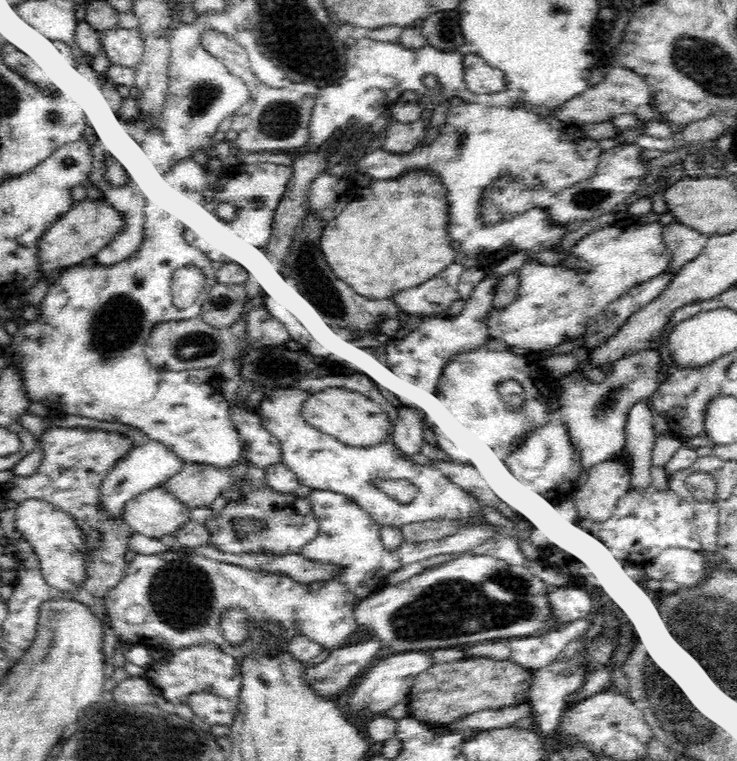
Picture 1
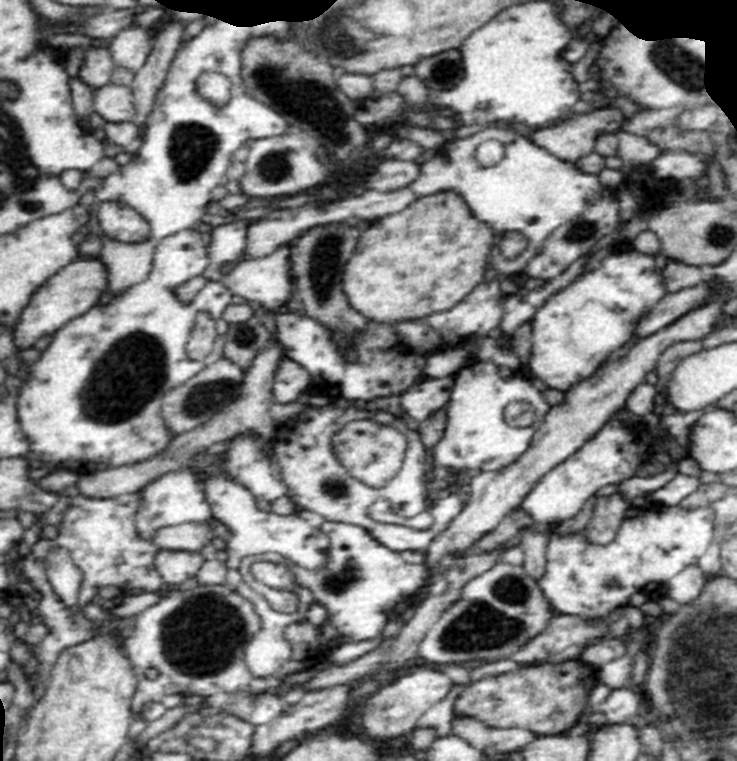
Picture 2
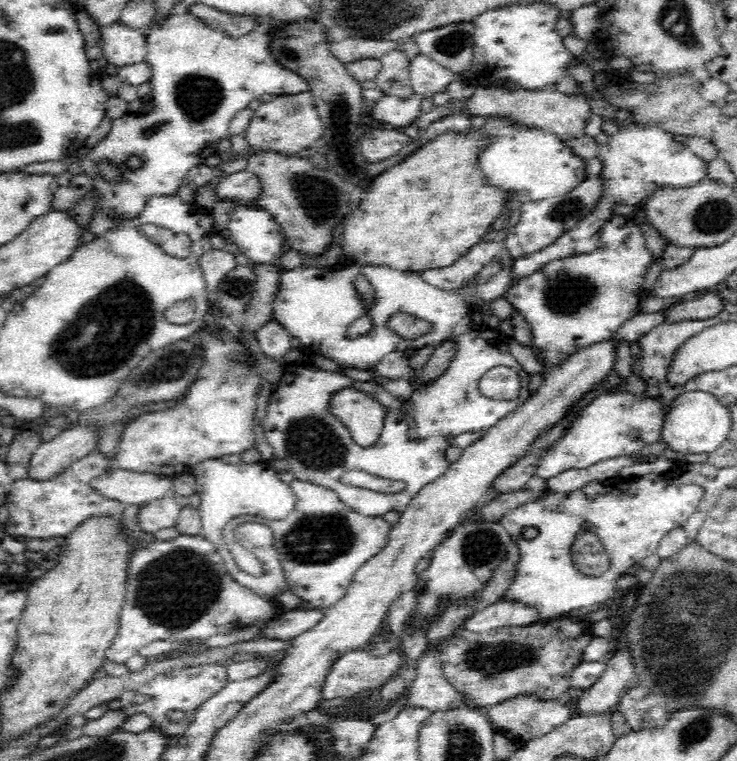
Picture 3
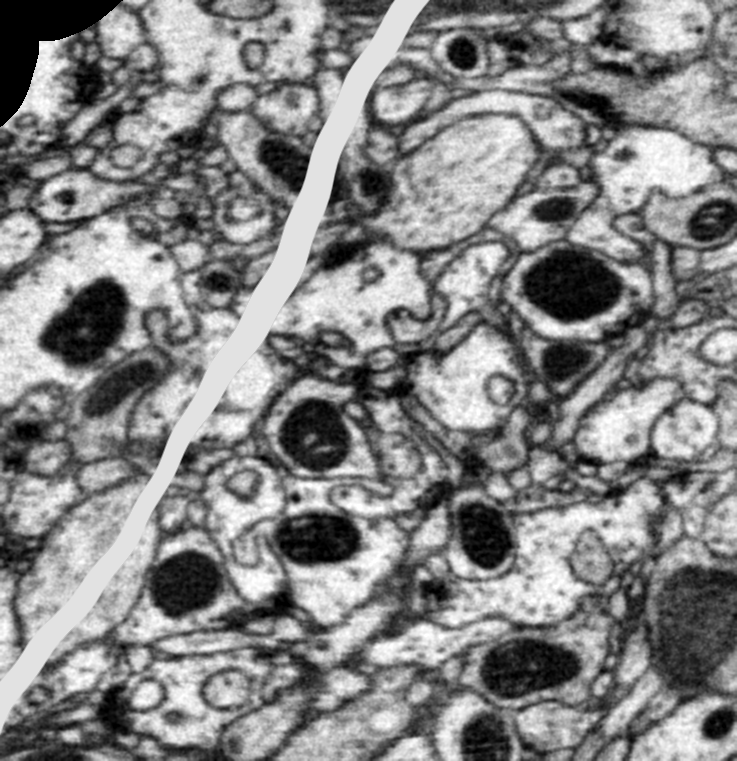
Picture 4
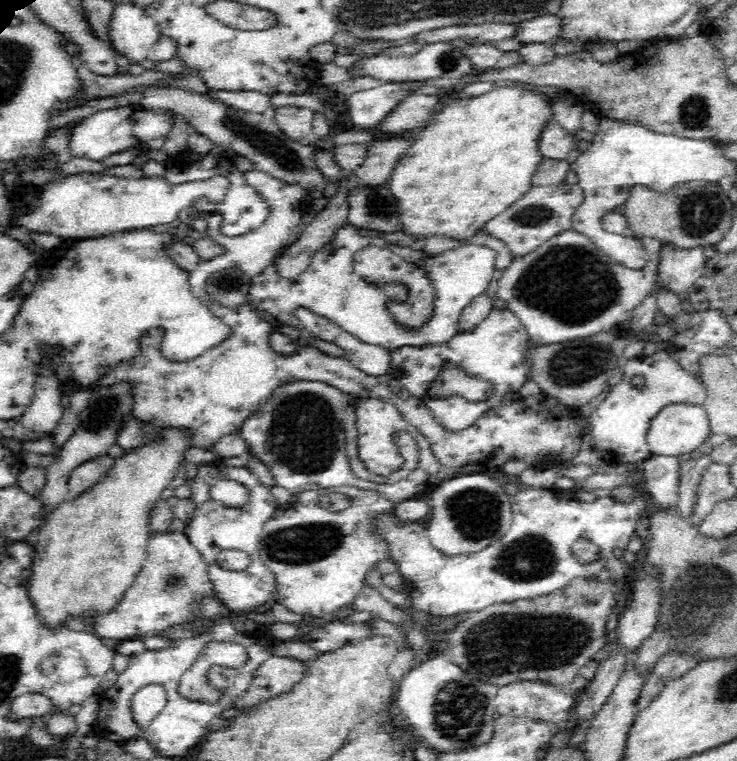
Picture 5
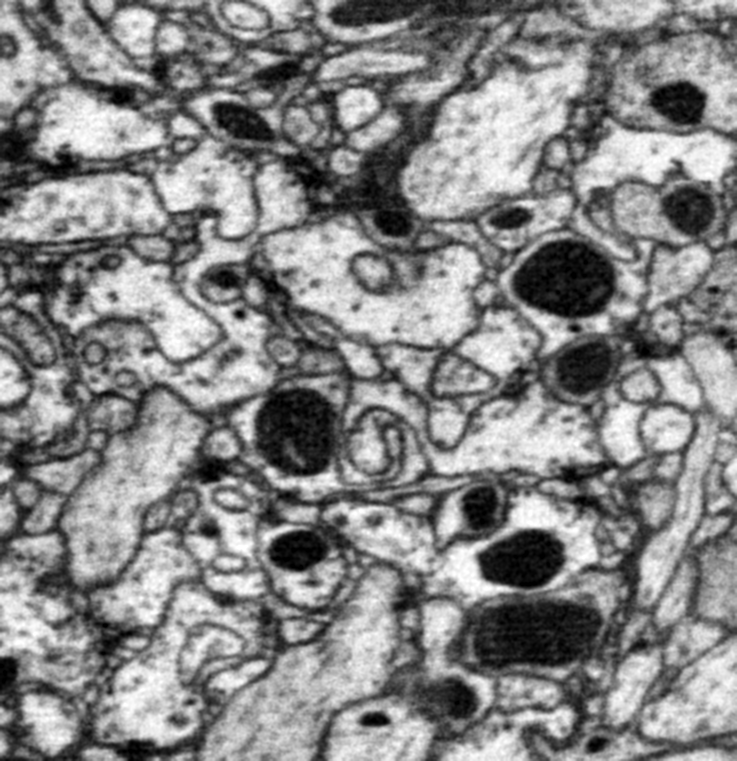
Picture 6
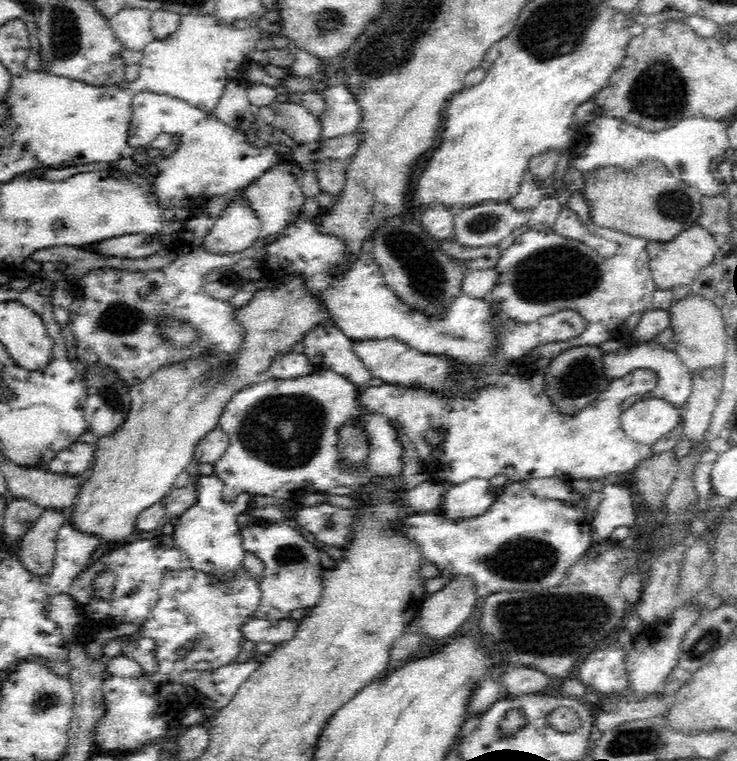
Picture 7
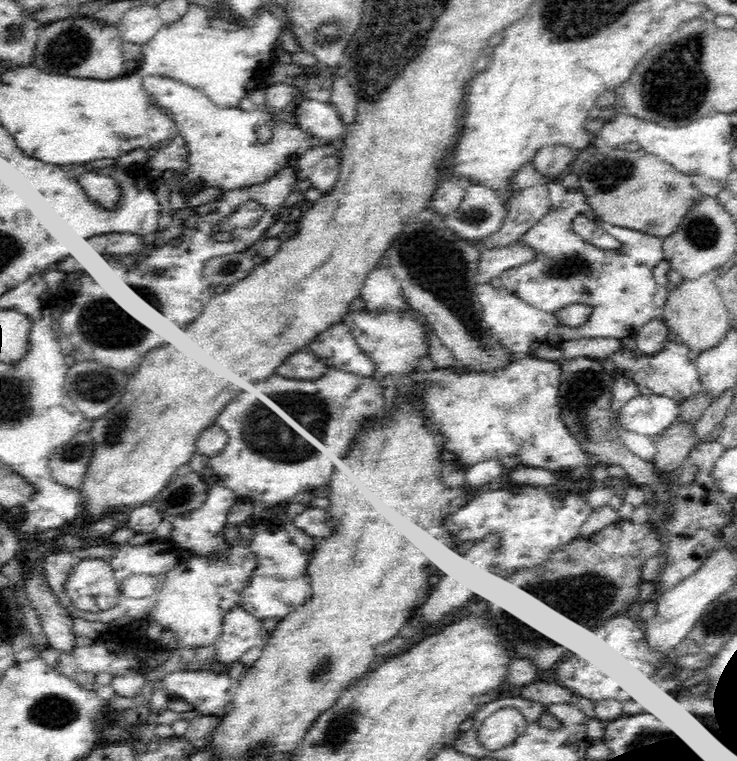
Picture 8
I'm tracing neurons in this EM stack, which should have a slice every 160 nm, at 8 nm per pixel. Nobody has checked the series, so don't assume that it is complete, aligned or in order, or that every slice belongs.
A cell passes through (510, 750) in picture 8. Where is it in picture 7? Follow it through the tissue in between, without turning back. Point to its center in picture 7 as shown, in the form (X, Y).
(540, 746)

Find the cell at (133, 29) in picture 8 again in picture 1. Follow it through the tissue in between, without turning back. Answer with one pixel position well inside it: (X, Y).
(123, 47)

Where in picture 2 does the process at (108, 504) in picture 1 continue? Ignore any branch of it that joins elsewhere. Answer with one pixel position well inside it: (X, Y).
(179, 497)

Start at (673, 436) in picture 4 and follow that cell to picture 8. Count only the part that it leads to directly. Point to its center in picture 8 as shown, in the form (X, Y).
(650, 415)

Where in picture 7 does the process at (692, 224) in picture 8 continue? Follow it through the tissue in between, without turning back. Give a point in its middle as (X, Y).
(677, 263)

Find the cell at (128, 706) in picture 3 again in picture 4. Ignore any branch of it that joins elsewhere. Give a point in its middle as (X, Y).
(198, 726)

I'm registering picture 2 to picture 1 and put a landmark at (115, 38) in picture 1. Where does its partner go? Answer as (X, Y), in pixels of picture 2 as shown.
(104, 105)

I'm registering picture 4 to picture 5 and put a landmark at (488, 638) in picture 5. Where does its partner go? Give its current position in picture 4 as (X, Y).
(508, 653)

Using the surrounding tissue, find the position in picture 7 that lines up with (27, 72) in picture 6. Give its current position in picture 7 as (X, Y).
(28, 70)

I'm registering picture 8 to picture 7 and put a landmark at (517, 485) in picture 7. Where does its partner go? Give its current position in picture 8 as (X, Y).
(528, 473)

